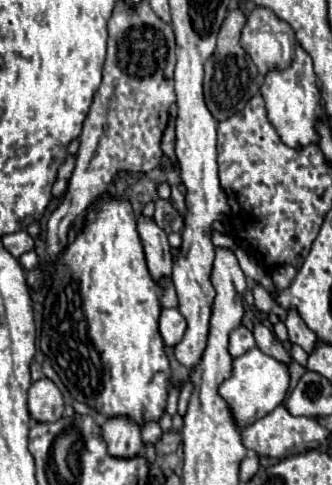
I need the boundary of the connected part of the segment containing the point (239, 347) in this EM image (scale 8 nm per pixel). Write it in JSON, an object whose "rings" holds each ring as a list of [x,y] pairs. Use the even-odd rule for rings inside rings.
{"rings":[[[244,325],[236,327],[236,329],[230,333],[230,349],[228,349],[230,355],[240,357],[240,355],[244,355],[248,349],[252,349],[254,345],[256,345],[254,335],[252,335],[252,331],[246,329]]]}

